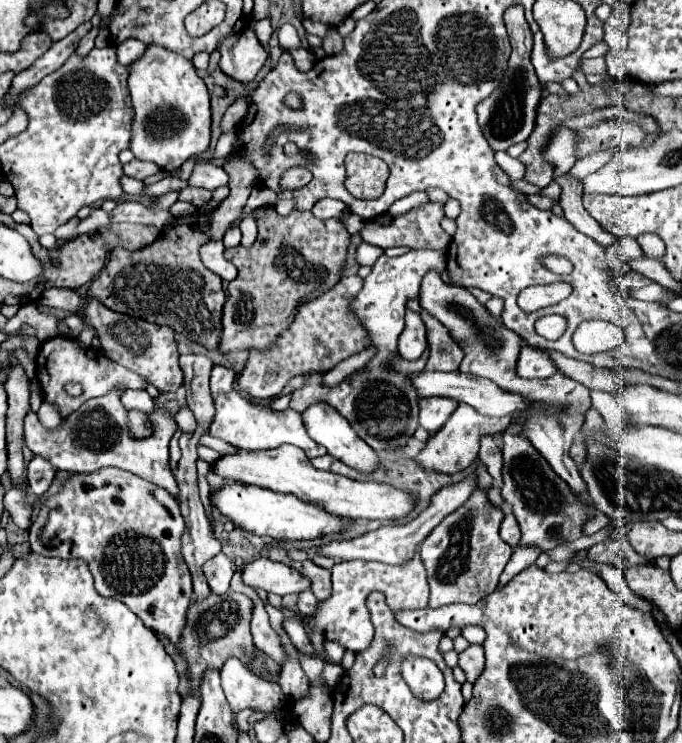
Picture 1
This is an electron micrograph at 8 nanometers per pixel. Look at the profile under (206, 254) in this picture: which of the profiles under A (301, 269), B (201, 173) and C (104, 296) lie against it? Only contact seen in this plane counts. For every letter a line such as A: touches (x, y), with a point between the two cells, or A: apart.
A: touches (231, 263)
B: apart
C: touches (202, 260)

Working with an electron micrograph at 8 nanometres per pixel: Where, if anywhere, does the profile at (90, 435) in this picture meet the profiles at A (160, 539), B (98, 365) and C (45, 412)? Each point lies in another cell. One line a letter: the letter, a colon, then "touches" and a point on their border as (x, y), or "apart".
A: touches (136, 476)
B: touches (98, 396)
C: touches (45, 426)

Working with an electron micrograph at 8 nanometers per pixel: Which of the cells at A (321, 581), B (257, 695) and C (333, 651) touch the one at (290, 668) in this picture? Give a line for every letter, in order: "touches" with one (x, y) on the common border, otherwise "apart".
A: apart
B: touches (283, 693)
C: apart

